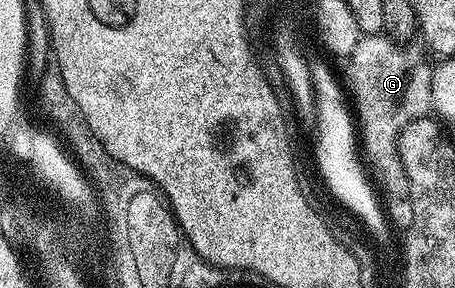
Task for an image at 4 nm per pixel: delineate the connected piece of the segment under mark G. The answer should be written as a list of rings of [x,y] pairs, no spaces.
[[[384,33],[362,35],[347,57],[346,63],[349,64],[345,67],[345,77],[343,75],[347,95],[355,112],[355,127],[359,132],[359,147],[364,162],[383,196],[385,214],[390,224],[397,229],[409,228],[413,220],[411,189],[407,181],[407,169],[403,169],[403,161],[399,157],[397,138],[411,120],[428,116],[433,105],[433,67],[412,59],[405,51]]]

